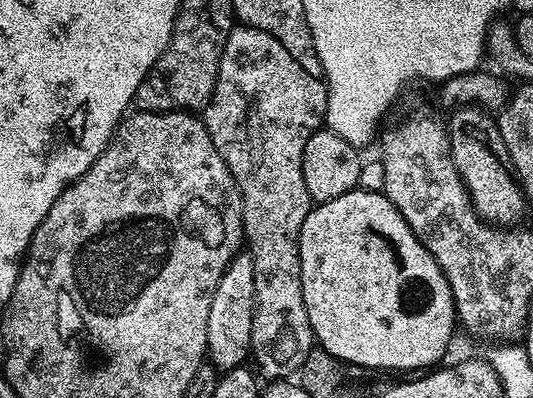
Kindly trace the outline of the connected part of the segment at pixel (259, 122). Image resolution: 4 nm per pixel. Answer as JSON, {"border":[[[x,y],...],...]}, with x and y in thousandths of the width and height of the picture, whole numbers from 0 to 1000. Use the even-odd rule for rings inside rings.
{"border":[[[452,78],[433,93],[418,151],[417,191],[403,206],[396,254],[388,259],[386,271],[437,271],[437,296],[430,302],[433,342],[441,362],[448,357],[445,367],[460,387],[437,397],[441,407],[428,407],[426,415],[456,500],[460,623],[475,648],[478,786],[467,884],[475,905],[478,894],[480,910],[508,950],[516,950],[537,937],[531,932],[544,915],[567,917],[568,902],[587,872],[561,656],[565,568],[587,520],[580,477],[572,477],[568,389],[572,357],[580,357],[589,332],[608,319],[614,289],[614,214],[600,193],[580,186],[572,166],[557,146],[550,146],[550,136],[542,136],[540,126],[525,121],[516,101],[486,88],[486,80]]]}

